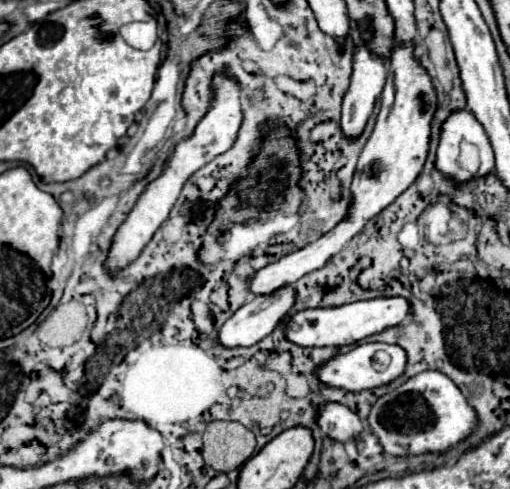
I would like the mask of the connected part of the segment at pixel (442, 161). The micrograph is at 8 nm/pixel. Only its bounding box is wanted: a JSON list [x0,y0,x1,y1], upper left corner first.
[436,111,494,181]

